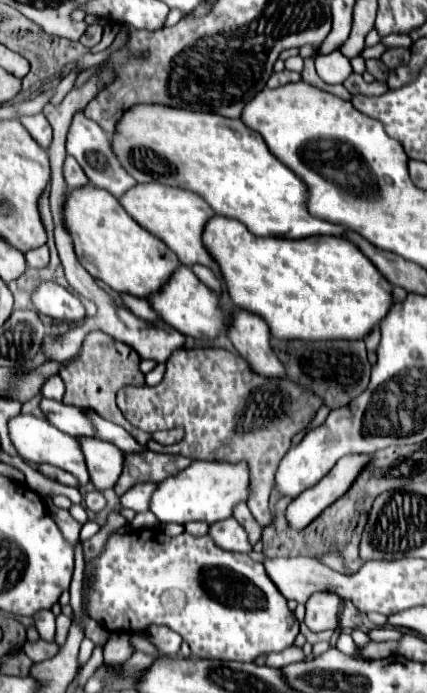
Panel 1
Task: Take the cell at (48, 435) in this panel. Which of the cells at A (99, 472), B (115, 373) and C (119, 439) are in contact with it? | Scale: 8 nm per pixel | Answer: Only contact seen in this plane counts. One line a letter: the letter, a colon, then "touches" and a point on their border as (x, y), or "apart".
A: touches (84, 459)
B: apart
C: apart

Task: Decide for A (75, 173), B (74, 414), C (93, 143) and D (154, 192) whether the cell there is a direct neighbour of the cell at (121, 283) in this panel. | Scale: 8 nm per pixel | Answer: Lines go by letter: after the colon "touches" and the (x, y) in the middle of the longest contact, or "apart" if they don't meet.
A: touches (79, 187)
B: apart
C: touches (104, 189)
D: touches (147, 230)

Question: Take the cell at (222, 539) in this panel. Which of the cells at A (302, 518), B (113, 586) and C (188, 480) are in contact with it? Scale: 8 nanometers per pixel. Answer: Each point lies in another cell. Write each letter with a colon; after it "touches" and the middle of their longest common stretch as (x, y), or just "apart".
A: apart
B: touches (224, 548)
C: touches (221, 520)

